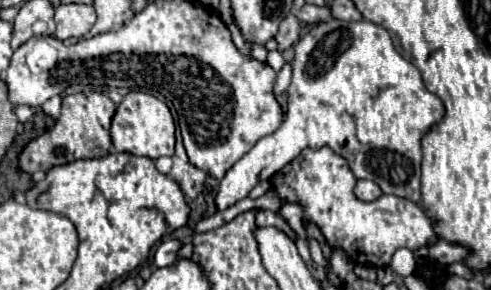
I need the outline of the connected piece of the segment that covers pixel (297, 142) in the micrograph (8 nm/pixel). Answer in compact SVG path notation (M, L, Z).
M332 19L328 23L318 23L306 31L306 35L294 47L294 73L292 83L288 87L288 109L286 119L268 137L262 137L220 181L220 189L216 195L216 209L224 211L232 207L236 201L244 199L250 189L254 189L260 181L270 179L276 171L280 171L286 163L296 159L302 149L312 147L320 149L328 145L334 153L342 155L354 175L358 179L370 179L380 185L380 189L388 195L404 197L414 203L420 203L420 161L422 149L420 141L426 131L438 123L444 115L444 103L424 87L420 71L406 61L392 45L388 31L372 21L356 21L346 23Z

